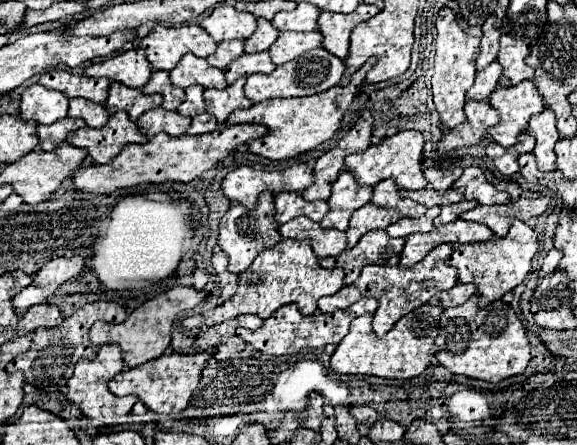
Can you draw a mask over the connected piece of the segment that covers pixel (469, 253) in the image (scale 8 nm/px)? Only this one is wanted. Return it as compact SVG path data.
M513 221L509 233L505 237L495 237L483 243L459 245L451 257L449 265L457 269L457 277L461 283L475 283L479 287L479 307L487 307L489 303L501 299L505 293L513 291L519 283L525 281L527 273L531 271L531 259L539 251L539 241L535 231L523 223Z

